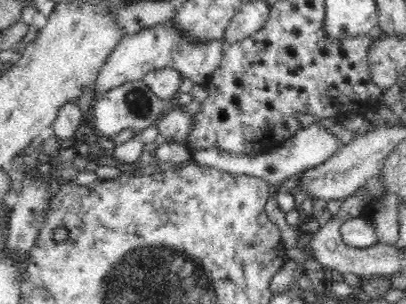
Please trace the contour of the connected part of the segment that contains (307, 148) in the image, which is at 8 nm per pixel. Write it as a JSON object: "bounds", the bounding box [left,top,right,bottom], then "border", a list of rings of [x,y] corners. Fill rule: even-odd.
{"bounds":[190,123,339,187],"border":[[[313,123],[298,129],[292,139],[287,139],[286,142],[282,142],[269,151],[256,155],[234,154],[214,148],[208,150],[192,149],[190,151],[192,160],[200,165],[217,168],[224,172],[230,172],[230,174],[258,177],[277,187],[277,185],[284,183],[286,178],[298,176],[298,174],[326,162],[338,150],[339,145],[338,139],[327,132],[325,127],[322,127],[320,123]]]}

